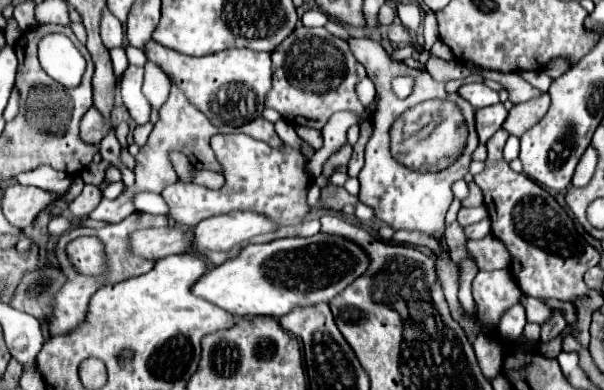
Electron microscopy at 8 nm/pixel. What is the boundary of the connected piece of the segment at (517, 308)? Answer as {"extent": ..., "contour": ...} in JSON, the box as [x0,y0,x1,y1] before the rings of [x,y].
{"extent":[498,303,526,341],"contour":[[[516,303],[502,315],[498,333],[500,333],[500,337],[504,337],[508,341],[516,341],[516,339],[520,339],[524,325],[526,325],[526,311],[520,303]]]}

